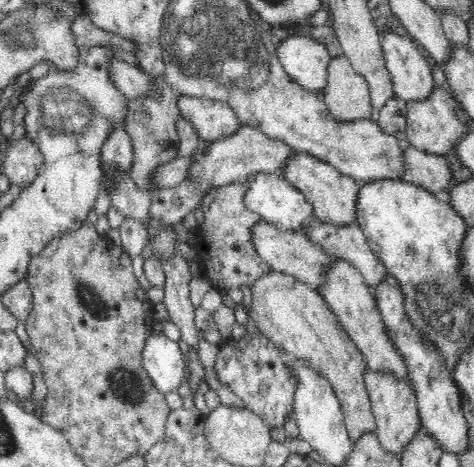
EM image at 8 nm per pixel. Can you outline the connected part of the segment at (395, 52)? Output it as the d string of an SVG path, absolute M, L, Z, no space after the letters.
M393 28L381 36L381 47L394 92L406 101L427 98L434 90L430 66L412 41L412 38L396 33Z

